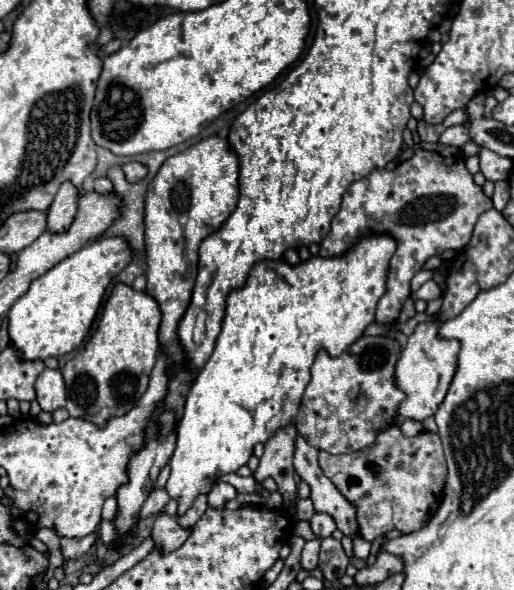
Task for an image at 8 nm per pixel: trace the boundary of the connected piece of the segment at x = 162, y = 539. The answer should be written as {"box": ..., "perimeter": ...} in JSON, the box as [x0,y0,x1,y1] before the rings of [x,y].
{"box":[153,515,191,553],"perimeter":[[[159,515],[155,519],[155,525],[153,525],[153,539],[155,539],[155,545],[161,545],[165,553],[181,547],[187,539],[189,539],[189,533],[191,533],[191,527],[185,529],[177,523],[175,517],[171,515]]]}

